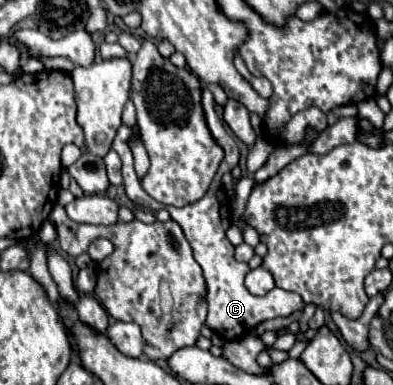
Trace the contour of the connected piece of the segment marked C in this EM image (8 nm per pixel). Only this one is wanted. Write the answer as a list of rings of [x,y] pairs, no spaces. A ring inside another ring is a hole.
[[[207,87],[203,89],[203,109],[205,109],[207,125],[209,125],[215,141],[225,151],[225,159],[223,159],[223,163],[221,163],[221,167],[219,167],[219,171],[217,171],[217,175],[215,175],[215,179],[213,179],[213,183],[211,183],[211,187],[209,187],[209,191],[205,193],[203,199],[187,205],[183,209],[167,207],[167,211],[169,211],[171,219],[177,221],[181,225],[181,229],[185,231],[185,237],[191,243],[195,261],[203,269],[203,277],[205,277],[205,283],[207,283],[207,303],[209,303],[209,313],[207,313],[205,325],[211,331],[217,331],[225,339],[233,341],[233,339],[239,339],[239,337],[251,333],[259,323],[263,323],[267,319],[289,317],[297,309],[303,309],[303,299],[293,291],[283,291],[281,287],[273,287],[264,296],[251,295],[245,289],[243,279],[249,273],[249,265],[235,261],[235,257],[233,257],[235,247],[229,243],[227,235],[225,235],[231,221],[229,221],[229,209],[225,209],[225,207],[229,207],[229,199],[227,199],[227,195],[223,191],[223,185],[221,185],[223,173],[231,171],[239,163],[239,149],[237,149],[233,133],[227,129],[227,125],[217,115],[215,99],[213,99],[213,95],[211,95],[211,91]]]

